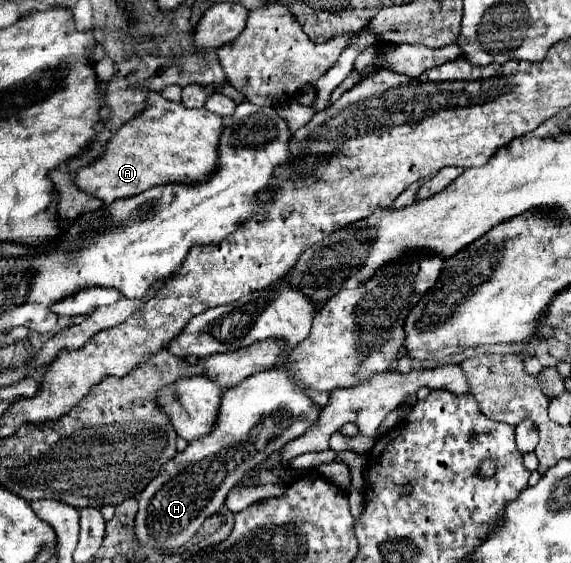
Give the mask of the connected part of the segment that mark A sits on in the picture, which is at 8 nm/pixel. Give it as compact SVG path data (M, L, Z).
M147 92L147 106L127 120L115 136L107 142L105 152L93 164L81 168L75 176L77 188L83 192L97 196L103 202L113 202L117 198L135 196L151 186L169 184L169 182L201 182L217 168L217 140L223 130L221 116L215 116L207 108L191 110L185 108L181 102L169 102L159 92Z

